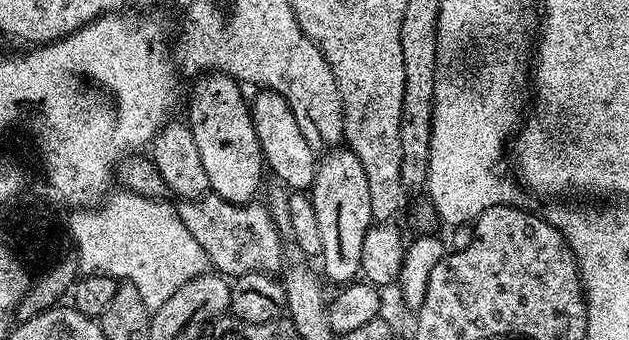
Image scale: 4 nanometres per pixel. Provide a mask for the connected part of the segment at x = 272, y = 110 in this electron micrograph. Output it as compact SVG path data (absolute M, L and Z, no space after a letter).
M270 91L256 92L256 97L250 98L251 118L253 127L257 131L259 146L263 152L266 168L276 177L280 186L291 191L310 190L315 178L317 151L309 147L305 135L301 135L301 127L297 127L297 118L289 109L289 103L281 95Z

